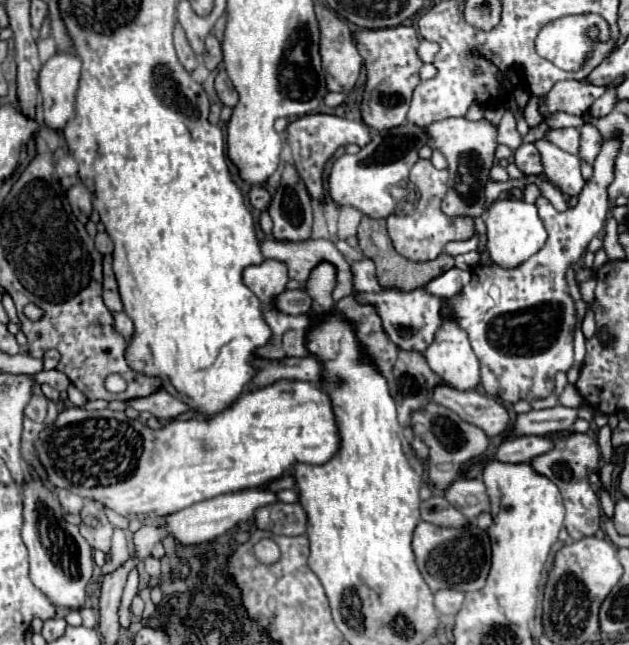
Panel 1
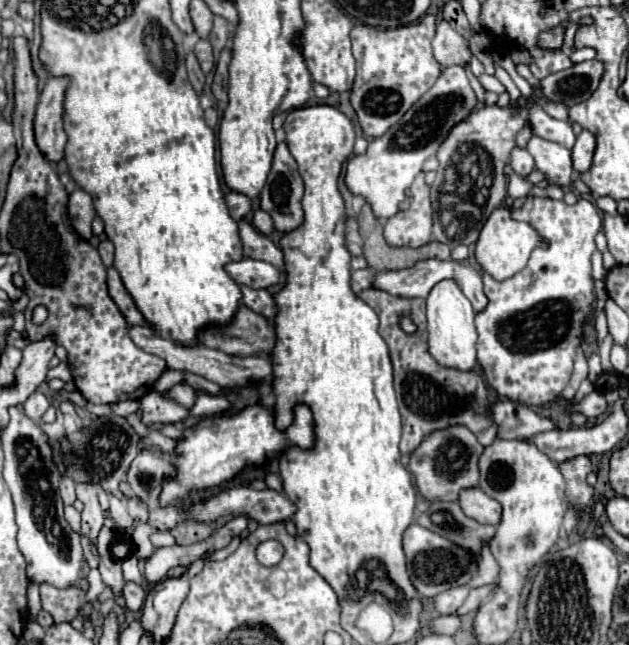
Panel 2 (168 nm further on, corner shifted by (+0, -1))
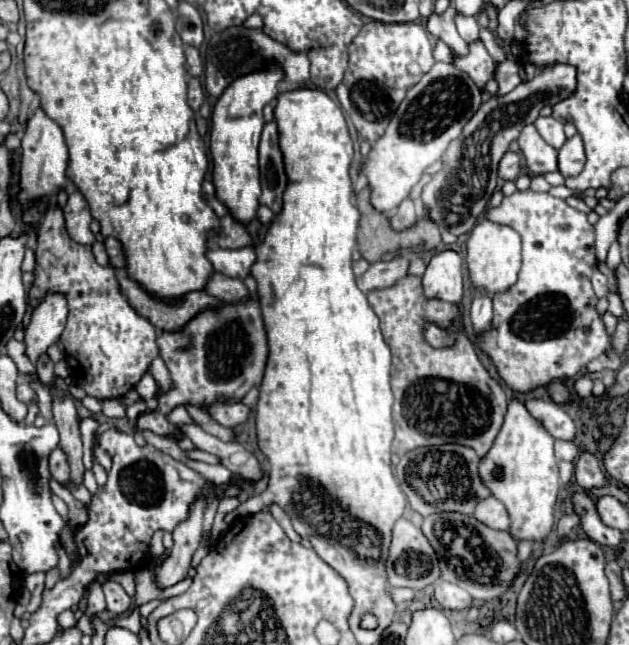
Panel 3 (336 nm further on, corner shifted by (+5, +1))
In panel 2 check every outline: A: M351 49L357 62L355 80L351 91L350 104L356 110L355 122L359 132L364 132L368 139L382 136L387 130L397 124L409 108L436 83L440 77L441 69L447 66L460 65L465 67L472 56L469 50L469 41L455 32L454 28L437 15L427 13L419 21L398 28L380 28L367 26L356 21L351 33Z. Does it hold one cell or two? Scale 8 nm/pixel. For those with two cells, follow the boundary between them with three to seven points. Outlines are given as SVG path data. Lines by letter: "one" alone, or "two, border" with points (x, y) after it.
A: two, border (439, 17), (436, 20), (435, 32), (430, 44), (433, 57), (441, 68)

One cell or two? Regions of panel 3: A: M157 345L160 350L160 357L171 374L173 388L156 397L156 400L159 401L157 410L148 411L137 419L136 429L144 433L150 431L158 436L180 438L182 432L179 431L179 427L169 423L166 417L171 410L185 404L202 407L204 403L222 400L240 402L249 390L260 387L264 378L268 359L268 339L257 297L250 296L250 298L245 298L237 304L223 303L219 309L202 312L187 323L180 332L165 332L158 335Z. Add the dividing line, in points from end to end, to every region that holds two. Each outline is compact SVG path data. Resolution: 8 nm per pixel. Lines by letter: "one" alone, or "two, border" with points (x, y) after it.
A: one

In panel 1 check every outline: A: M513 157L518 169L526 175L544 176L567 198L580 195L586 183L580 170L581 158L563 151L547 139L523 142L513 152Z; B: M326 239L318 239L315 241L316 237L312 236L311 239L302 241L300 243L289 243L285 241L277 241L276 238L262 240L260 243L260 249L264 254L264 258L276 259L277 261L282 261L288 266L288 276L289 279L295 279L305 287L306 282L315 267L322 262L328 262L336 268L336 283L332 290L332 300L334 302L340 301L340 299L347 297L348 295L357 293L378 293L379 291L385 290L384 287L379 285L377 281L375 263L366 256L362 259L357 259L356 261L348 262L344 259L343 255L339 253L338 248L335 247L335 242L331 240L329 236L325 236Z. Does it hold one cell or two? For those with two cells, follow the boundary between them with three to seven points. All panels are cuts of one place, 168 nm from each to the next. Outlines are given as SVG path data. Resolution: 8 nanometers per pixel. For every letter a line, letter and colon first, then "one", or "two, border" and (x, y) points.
A: two, border (534, 143), (533, 145), (541, 157), (543, 175)
B: two, border (349, 262), (351, 277), (353, 291)

